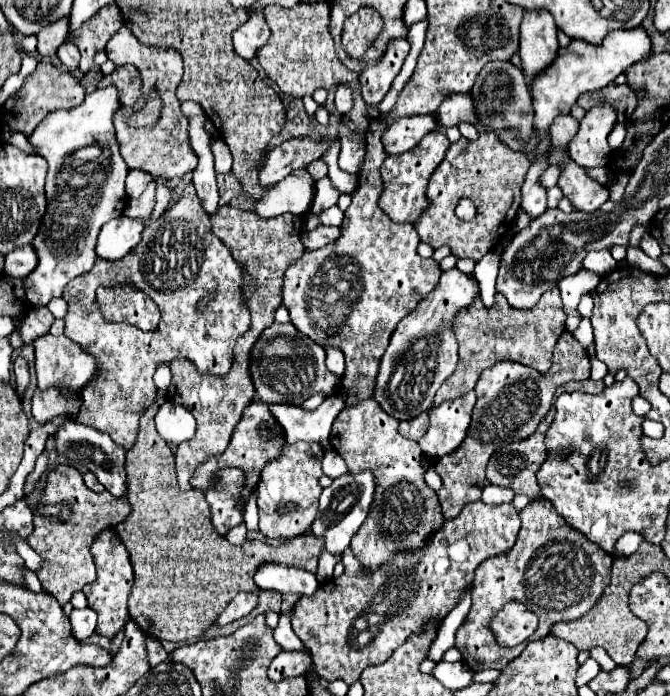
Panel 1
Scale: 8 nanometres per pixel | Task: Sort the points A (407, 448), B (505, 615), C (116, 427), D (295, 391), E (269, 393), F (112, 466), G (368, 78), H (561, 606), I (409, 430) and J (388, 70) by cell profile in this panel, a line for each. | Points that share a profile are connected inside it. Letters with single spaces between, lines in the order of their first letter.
A
B
C
D E
F
G J
H
I

